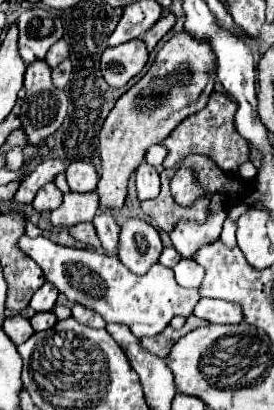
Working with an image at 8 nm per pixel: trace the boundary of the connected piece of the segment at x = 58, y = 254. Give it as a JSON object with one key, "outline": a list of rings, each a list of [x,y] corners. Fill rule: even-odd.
{"outline":[[[22,236],[18,246],[44,270],[46,280],[54,284],[58,292],[62,292],[70,302],[96,310],[106,322],[126,324],[136,338],[160,334],[160,330],[164,330],[176,314],[188,318],[200,300],[198,288],[178,286],[174,272],[160,264],[154,264],[142,276],[136,276],[118,260],[118,256],[110,256],[92,248],[66,248],[44,236]]]}

